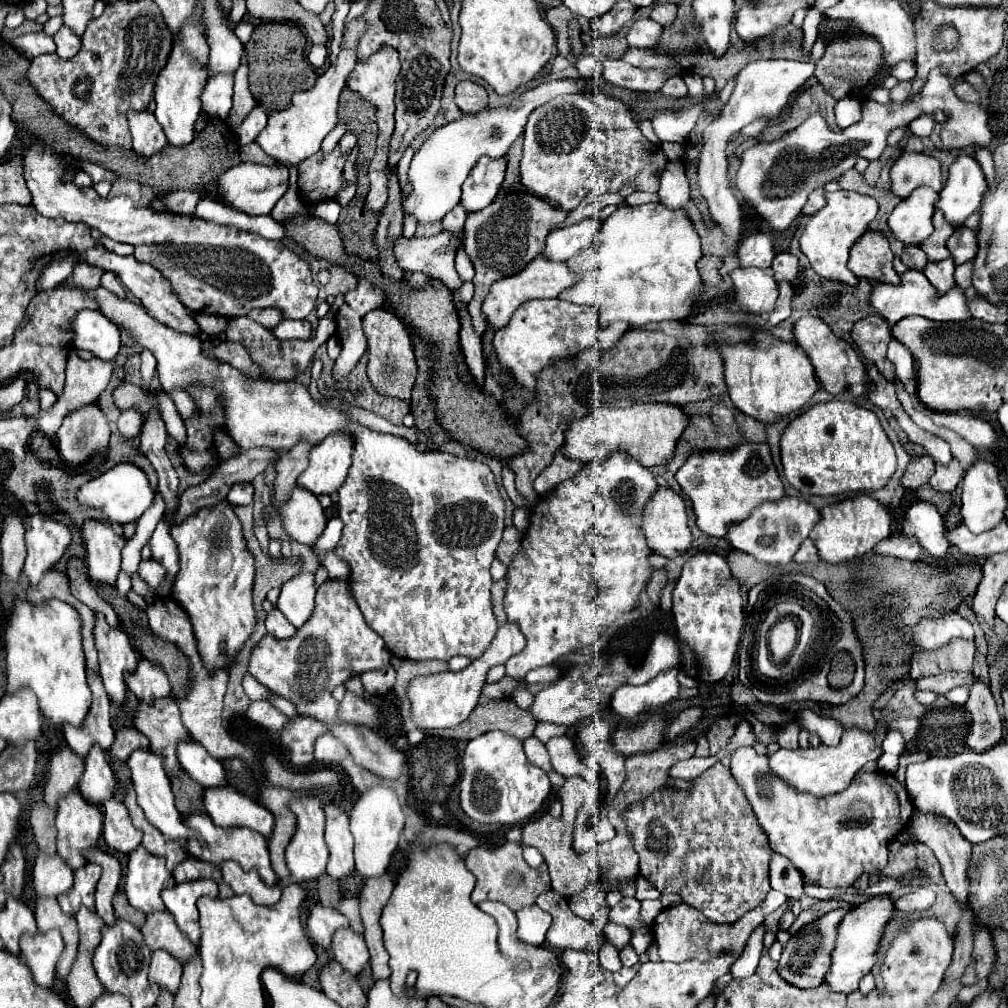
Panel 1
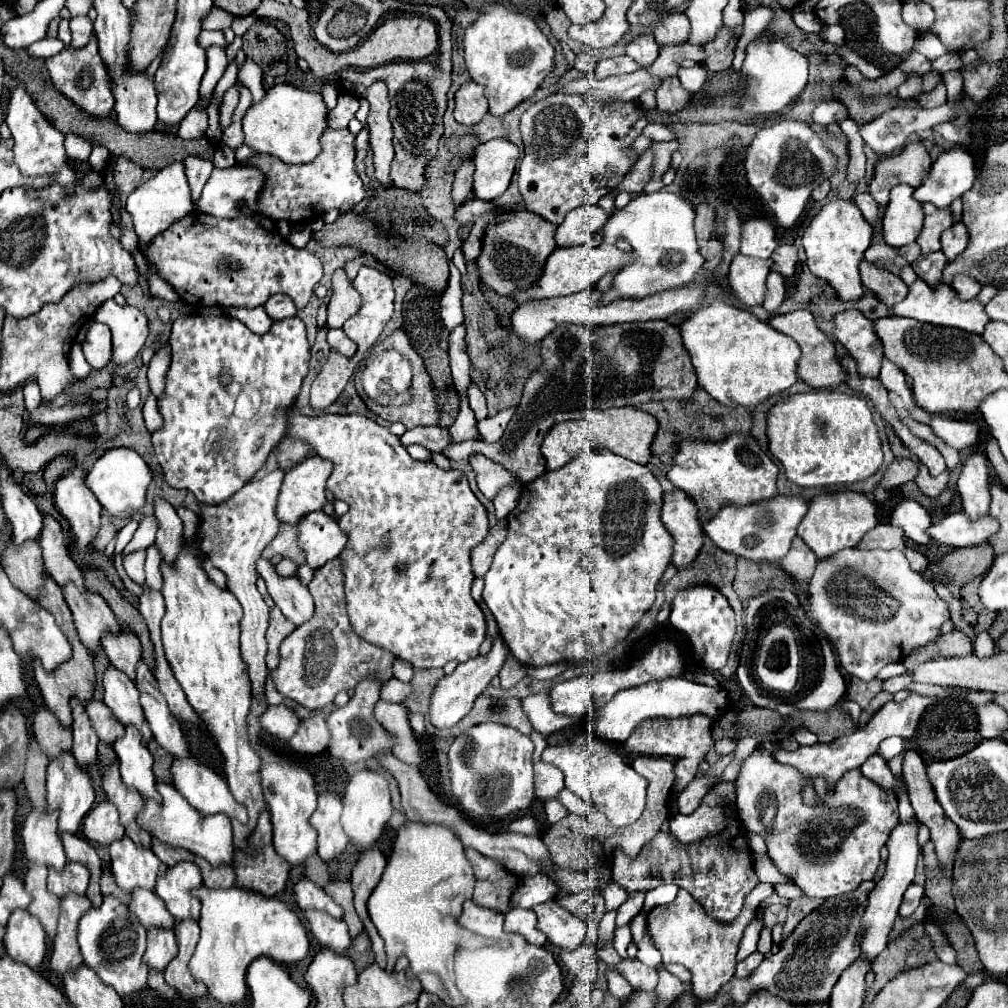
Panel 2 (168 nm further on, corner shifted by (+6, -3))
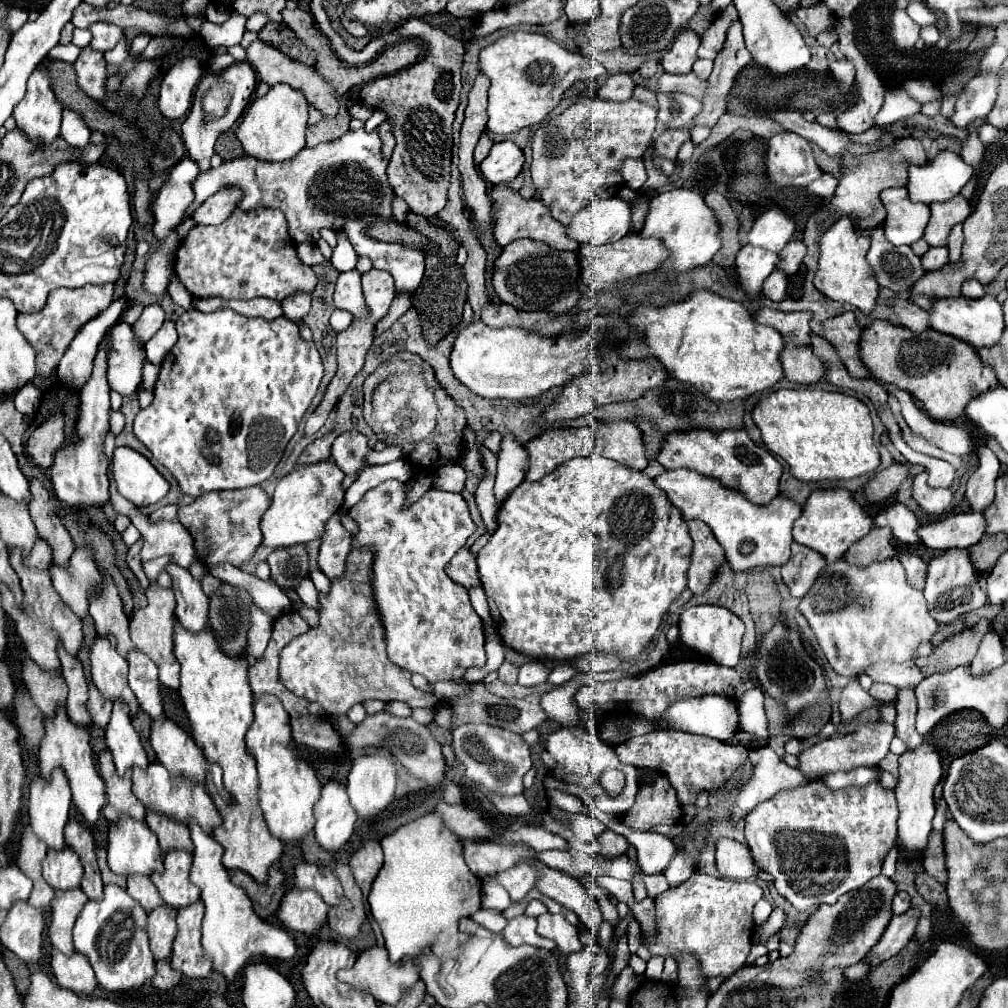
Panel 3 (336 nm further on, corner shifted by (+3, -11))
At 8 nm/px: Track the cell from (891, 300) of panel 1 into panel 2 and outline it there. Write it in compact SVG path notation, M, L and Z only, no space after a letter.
M916 279L914 285L908 291L908 297L900 303L896 303L892 307L894 315L900 317L912 317L916 321L924 321L924 323L932 323L932 325L946 325L946 327L958 327L964 329L968 333L984 333L986 323L990 321L988 313L984 311L984 305L978 299L970 299L970 301L962 301L958 299L958 295L954 293L954 289L946 283L938 283L938 285L928 285L922 279Z

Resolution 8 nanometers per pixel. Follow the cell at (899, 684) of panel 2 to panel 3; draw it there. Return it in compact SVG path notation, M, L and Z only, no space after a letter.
M873 683L869 695L879 701L879 703L891 703L897 697L897 689L893 685L885 685L885 683Z

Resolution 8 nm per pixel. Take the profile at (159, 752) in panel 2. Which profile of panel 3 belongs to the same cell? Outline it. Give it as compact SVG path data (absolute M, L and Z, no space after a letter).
M139 711L137 719L133 719L133 727L139 731L139 737L141 737L143 745L145 745L145 751L147 751L151 763L155 763L155 761L157 761L157 755L155 755L155 751L153 751L153 747L151 747L151 741L149 741L149 737L151 737L151 733L149 733L149 723L151 723L151 717L149 717L145 711Z

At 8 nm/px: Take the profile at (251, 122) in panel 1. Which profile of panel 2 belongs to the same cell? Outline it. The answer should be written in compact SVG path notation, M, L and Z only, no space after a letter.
M244 61L242 67L238 67L238 79L250 89L252 97L254 97L254 103L260 101L264 97L264 89L262 89L262 71L256 63L252 61Z

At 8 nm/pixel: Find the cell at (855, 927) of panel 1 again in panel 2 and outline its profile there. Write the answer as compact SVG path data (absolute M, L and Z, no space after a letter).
M898 821L898 825L894 827L894 831L888 837L888 861L886 861L886 873L884 877L876 883L876 887L872 889L870 897L868 897L868 907L866 907L866 917L862 919L862 943L860 943L860 953L868 955L868 957L876 957L878 953L882 953L888 945L888 937L894 925L894 919L898 917L898 907L902 901L902 893L906 891L906 887L914 881L914 871L916 871L916 859L920 853L918 847L918 821L906 823L906 821Z

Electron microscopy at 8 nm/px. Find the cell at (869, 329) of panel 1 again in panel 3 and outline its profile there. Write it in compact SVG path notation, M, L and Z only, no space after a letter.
M851 311L831 317L823 323L823 337L841 353L841 361L853 379L867 379L871 371L859 357L859 341L863 329L859 327L855 315Z

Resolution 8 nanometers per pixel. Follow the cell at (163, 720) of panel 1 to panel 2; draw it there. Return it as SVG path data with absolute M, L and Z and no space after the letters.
M108 665L102 677L102 685L104 703L114 711L120 723L134 725L136 729L140 729L146 723L146 719L138 701L138 689L132 683L132 679L126 677L126 673L122 673L120 669L114 669L114 665Z

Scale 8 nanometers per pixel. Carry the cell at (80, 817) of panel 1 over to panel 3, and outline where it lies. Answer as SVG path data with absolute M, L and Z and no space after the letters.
M59 711L57 717L53 721L45 721L45 725L47 725L45 727L47 733L45 733L45 737L41 741L41 749L39 749L41 775L45 779L49 779L55 769L63 769L67 779L69 779L69 785L71 785L73 805L75 805L77 813L83 817L85 823L93 825L99 819L101 809L105 805L105 787L103 787L99 771L95 769L95 763L93 763L93 753L89 747L89 733L77 729L69 721L65 711Z

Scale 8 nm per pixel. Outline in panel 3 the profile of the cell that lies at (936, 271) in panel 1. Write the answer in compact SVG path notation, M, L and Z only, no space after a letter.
M931 247L931 249L921 257L921 261L923 261L923 267L925 267L927 273L929 273L929 271L937 271L937 269L943 269L943 267L949 263L949 253L947 253L945 247L937 247L937 249Z

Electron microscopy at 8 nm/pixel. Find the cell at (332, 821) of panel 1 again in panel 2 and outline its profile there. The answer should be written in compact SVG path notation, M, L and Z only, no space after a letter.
M320 793L318 807L310 817L310 825L318 833L318 855L324 861L334 859L348 845L348 837L340 825L340 815L342 799L336 793Z

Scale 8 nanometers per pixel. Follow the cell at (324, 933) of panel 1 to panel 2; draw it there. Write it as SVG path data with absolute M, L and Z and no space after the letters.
M308 877L300 879L294 885L294 895L296 895L296 903L300 909L322 909L330 913L332 917L342 919L342 907L322 887L314 885Z

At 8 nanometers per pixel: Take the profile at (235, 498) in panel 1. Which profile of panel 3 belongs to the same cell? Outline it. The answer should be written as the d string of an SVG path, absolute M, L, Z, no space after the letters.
M221 309L217 313L189 311L179 317L175 327L177 327L179 339L177 339L175 347L171 349L171 353L167 355L167 359L161 363L161 373L155 383L155 399L147 409L141 409L139 415L135 417L133 431L137 435L137 439L155 455L157 461L161 461L163 467L169 469L169 473L177 479L177 483L185 495L199 497L201 493L207 493L207 491L227 491L227 489L245 489L245 487L261 485L263 481L267 481L273 475L273 469L281 461L289 439L297 431L297 423L301 421L311 399L317 393L319 381L323 377L323 363L319 359L317 347L313 345L313 341L305 341L301 337L301 327L295 321L289 321L285 317L277 317L273 321L247 319L247 317L241 317L239 313L233 313L231 309Z

